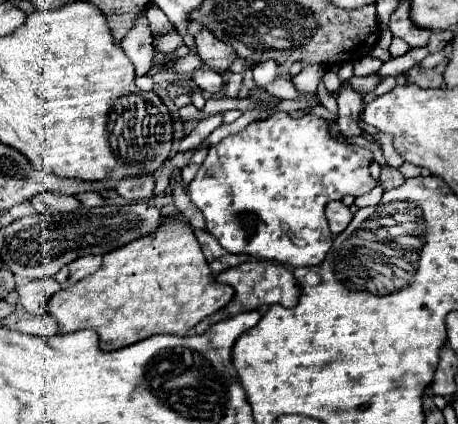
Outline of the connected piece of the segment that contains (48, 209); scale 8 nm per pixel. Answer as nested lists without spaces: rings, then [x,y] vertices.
[[[43,191],[43,193],[35,195],[35,197],[31,197],[31,205],[41,215],[55,215],[55,213],[75,211],[79,207],[79,201],[75,197],[71,197],[71,195],[65,195],[65,193]]]

